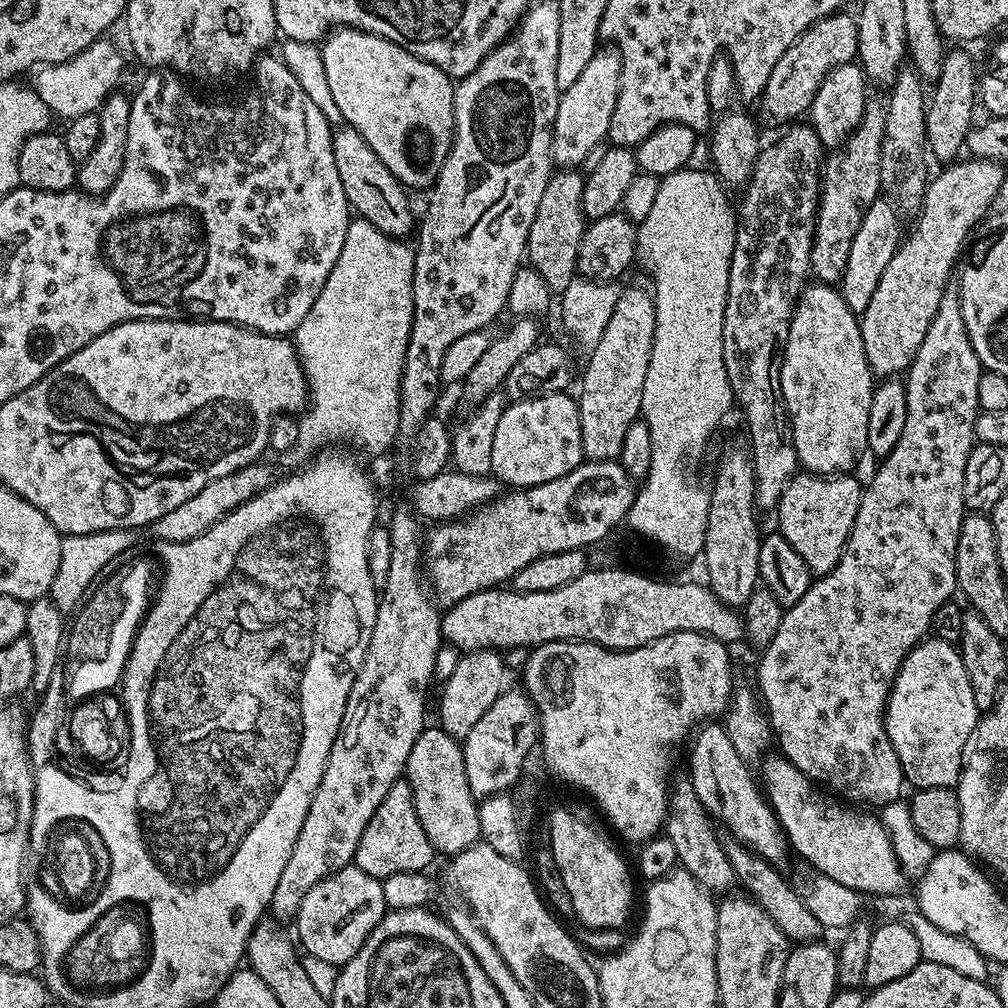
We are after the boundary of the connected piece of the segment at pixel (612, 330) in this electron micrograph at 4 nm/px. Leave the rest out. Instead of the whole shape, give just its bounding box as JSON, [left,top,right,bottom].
[576,286,656,461]

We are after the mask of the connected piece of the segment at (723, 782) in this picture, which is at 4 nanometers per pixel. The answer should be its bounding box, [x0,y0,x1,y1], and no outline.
[688,722,790,866]

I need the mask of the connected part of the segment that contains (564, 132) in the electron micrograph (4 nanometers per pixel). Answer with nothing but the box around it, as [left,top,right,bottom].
[551,46,620,170]

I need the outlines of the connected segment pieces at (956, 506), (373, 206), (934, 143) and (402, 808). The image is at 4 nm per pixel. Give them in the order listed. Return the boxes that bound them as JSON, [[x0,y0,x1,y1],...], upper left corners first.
[[756,286,982,806],[332,126,418,238],[924,51,978,166],[354,779,432,882]]

